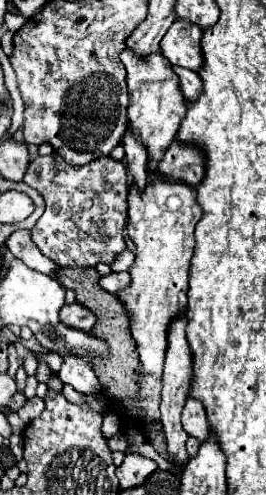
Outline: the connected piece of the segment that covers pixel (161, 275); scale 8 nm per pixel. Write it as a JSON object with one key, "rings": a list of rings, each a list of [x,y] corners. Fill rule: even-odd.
{"rings":[[[164,179],[152,181],[142,197],[136,187],[128,193],[128,225],[126,233],[136,245],[136,261],[130,267],[130,285],[116,297],[124,303],[130,317],[130,333],[136,341],[142,369],[138,373],[138,397],[136,399],[108,399],[106,411],[116,413],[122,425],[138,427],[144,435],[150,431],[150,423],[160,417],[160,389],[162,389],[162,365],[168,347],[168,325],[172,319],[186,313],[188,301],[188,273],[190,259],[196,247],[194,227],[202,217],[202,209],[196,203],[196,191],[184,183],[170,183]]]}

